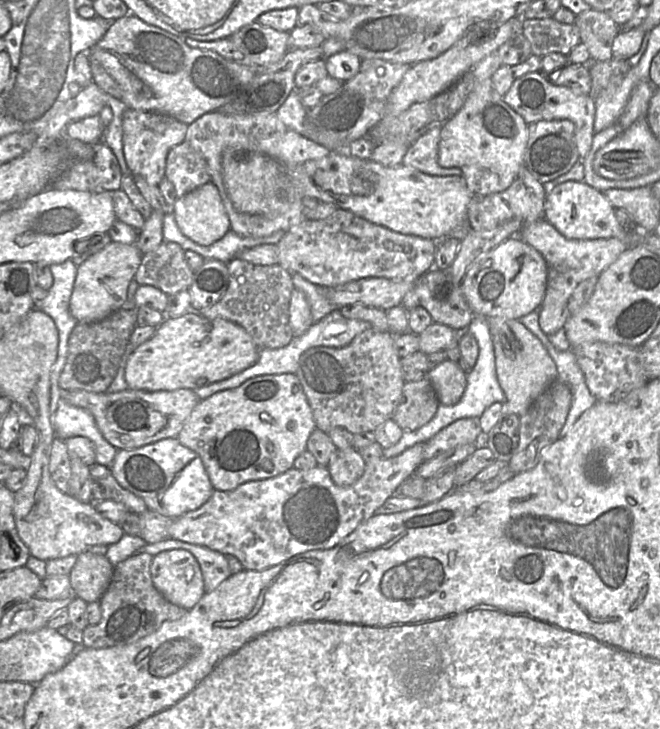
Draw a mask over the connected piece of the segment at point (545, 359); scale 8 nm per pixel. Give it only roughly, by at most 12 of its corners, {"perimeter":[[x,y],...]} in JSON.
{"perimeter":[[484,317],[497,379],[522,416],[558,379],[555,362],[519,320]]}

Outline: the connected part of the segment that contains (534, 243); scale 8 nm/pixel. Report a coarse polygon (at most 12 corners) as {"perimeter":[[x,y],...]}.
{"perimeter":[[545,218],[518,235],[545,259],[542,306],[568,304],[630,245],[570,240]]}

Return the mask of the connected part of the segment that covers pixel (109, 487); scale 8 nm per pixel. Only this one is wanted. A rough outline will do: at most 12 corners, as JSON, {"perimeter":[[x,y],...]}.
{"perimeter":[[109,467],[89,470],[94,502],[114,500],[137,514],[149,509]]}

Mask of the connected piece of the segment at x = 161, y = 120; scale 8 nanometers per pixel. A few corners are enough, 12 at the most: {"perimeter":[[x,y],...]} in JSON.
{"perimeter":[[127,109],[124,157],[132,176],[158,186],[188,124]]}

